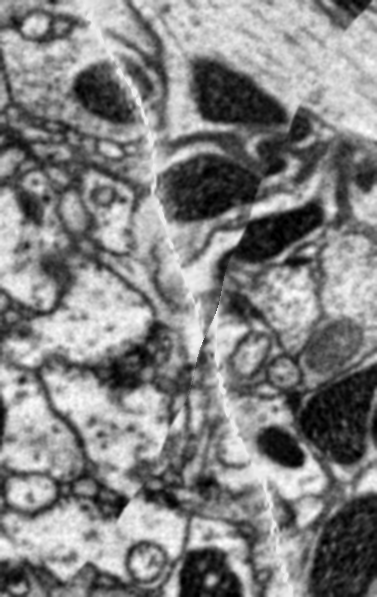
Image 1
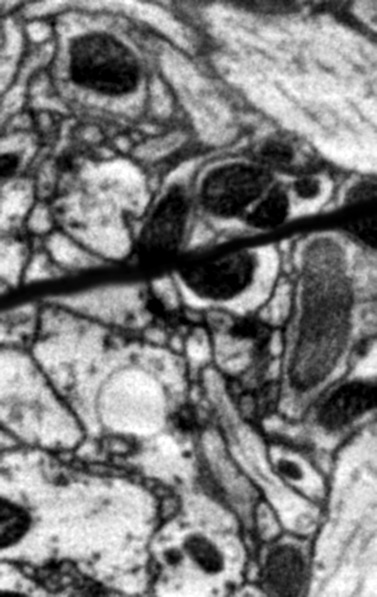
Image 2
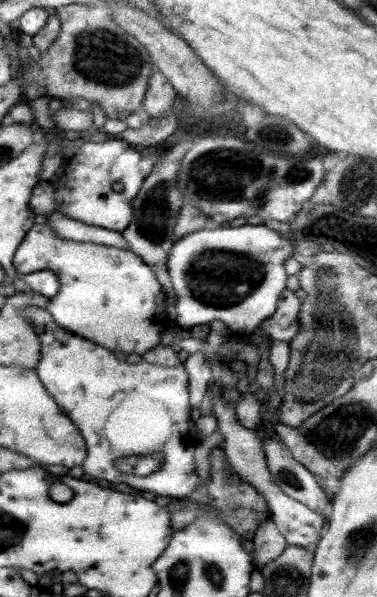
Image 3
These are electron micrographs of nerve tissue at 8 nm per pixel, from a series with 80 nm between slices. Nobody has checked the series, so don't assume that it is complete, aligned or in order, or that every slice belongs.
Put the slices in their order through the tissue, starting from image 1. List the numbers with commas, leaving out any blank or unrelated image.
1, 3, 2

